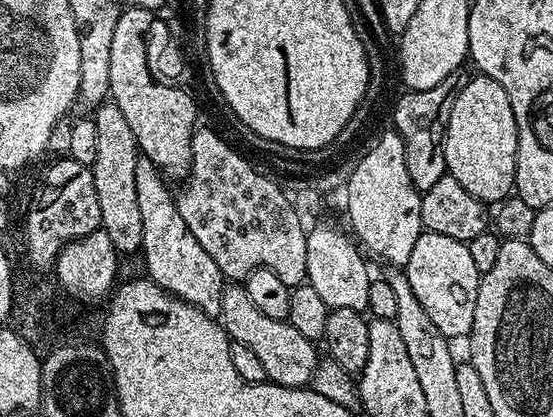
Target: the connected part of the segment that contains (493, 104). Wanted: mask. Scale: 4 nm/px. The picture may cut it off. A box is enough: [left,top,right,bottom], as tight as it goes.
[443,76,517,204]

